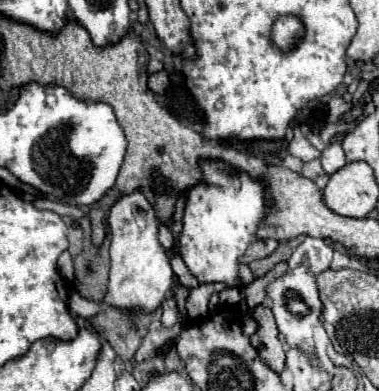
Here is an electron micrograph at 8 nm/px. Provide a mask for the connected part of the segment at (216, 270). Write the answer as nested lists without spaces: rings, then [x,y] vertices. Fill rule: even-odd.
[[[202,162],[202,174],[204,180],[190,190],[184,208],[184,228],[178,236],[180,254],[200,284],[224,282],[238,286],[238,256],[258,240],[254,232],[268,212],[264,184],[248,174],[232,172],[226,162]]]

